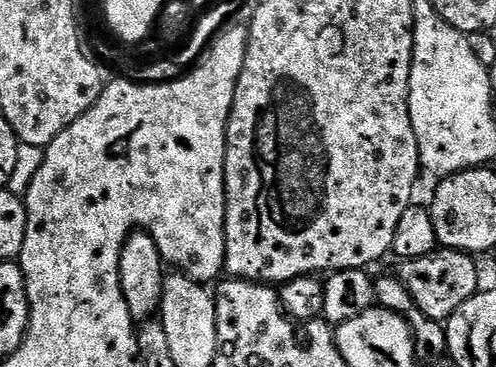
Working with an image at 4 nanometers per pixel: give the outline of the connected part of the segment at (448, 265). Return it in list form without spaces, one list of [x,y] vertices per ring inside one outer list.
[[[445,248],[435,249],[433,254],[420,256],[419,258],[407,258],[401,263],[402,266],[396,270],[396,276],[408,288],[412,300],[432,320],[445,323],[451,318],[474,294],[478,293],[478,266],[471,255],[465,254],[462,250],[447,250]]]

